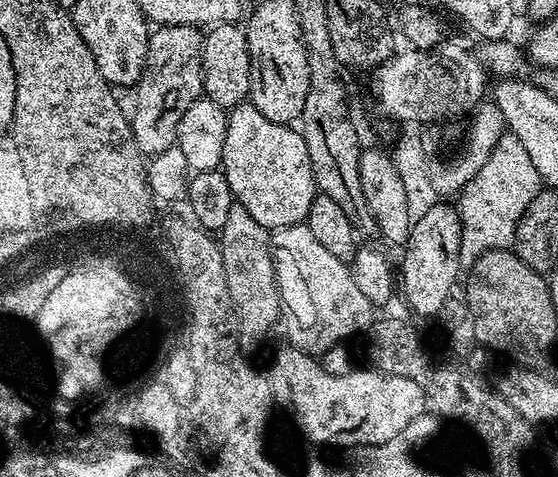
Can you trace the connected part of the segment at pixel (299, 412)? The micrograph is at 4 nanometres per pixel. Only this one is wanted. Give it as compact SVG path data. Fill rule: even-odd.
M284 344L273 356L272 367L266 370L266 377L272 389L273 403L284 414L290 426L298 431L301 439L309 438L320 444L340 444L344 441L348 448L371 448L382 446L385 438L392 438L404 423L417 415L422 406L421 388L410 379L380 373L373 368L363 369L353 368L349 374L330 376L330 372L324 370L323 361L304 350L297 350L291 344Z

